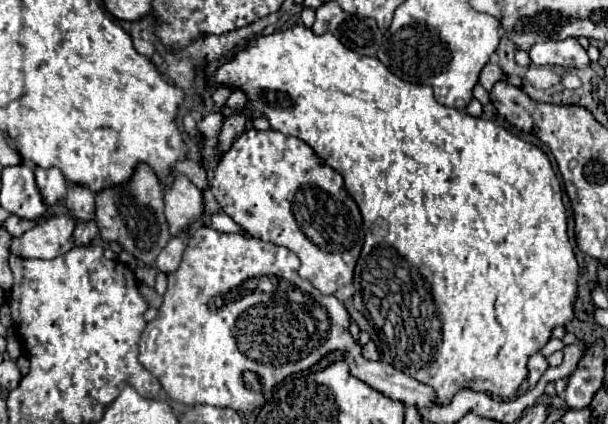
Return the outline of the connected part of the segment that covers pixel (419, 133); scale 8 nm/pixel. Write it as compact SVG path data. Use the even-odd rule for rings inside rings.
M298 24L286 32L276 32L276 34L268 34L268 36L260 36L256 38L252 44L248 44L242 52L238 52L228 64L220 66L216 70L216 74L212 76L212 80L216 84L228 84L232 90L236 88L244 88L246 94L248 94L248 106L252 110L258 110L262 112L266 118L270 118L270 126L282 134L288 134L288 136L296 136L300 140L304 140L306 144L310 144L316 154L320 158L324 158L324 162L338 170L342 176L344 176L344 182L346 182L346 190L348 194L358 202L360 206L360 212L362 212L362 218L364 218L364 228L366 228L366 238L364 238L364 246L362 246L362 252L360 252L360 258L356 262L356 270L354 270L354 308L362 314L368 314L368 318L372 320L374 324L374 332L376 336L380 338L378 344L380 344L380 350L382 350L382 360L388 362L390 366L394 366L396 370L404 372L404 374L410 374L412 378L416 378L418 382L422 384L428 384L436 390L436 396L438 396L438 402L448 402L456 392L464 390L464 388L470 388L470 390L482 390L482 392L488 392L492 396L500 396L500 398L514 398L516 396L516 390L520 388L520 384L526 380L528 376L528 358L536 352L540 352L544 348L544 344L550 340L552 336L552 330L556 326L566 326L572 322L574 318L574 302L576 302L576 294L578 294L578 262L576 262L576 256L574 256L574 250L572 250L572 244L570 244L570 238L568 238L568 216L566 216L566 208L564 208L564 202L562 202L562 188L560 188L560 182L556 178L556 172L546 156L546 152L530 142L524 142L520 140L518 136L510 134L508 130L504 130L502 126L494 124L492 120L484 120L484 118L474 118L470 114L464 114L464 112L458 112L456 108L446 108L442 104L436 102L430 86L418 86L418 84L408 84L400 78L396 78L378 58L368 58L368 56L360 56L360 54L354 54L352 50L346 50L346 46L342 46L342 42L338 42L338 38L334 38L334 34L320 34L316 36L310 28Z

